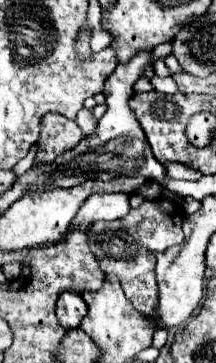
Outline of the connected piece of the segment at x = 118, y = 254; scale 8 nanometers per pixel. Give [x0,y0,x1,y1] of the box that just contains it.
[87,200,183,316]

